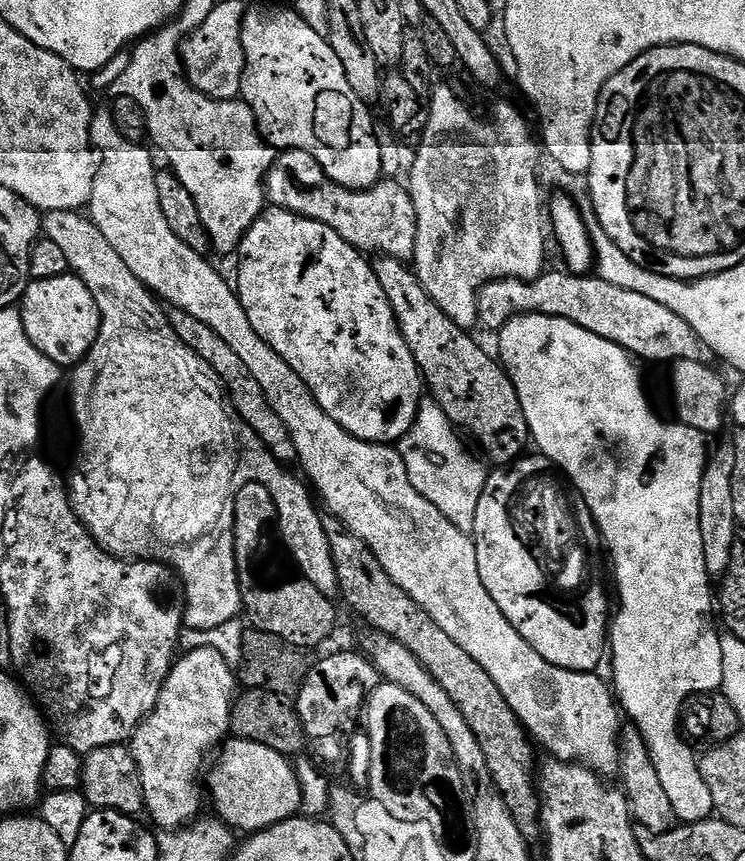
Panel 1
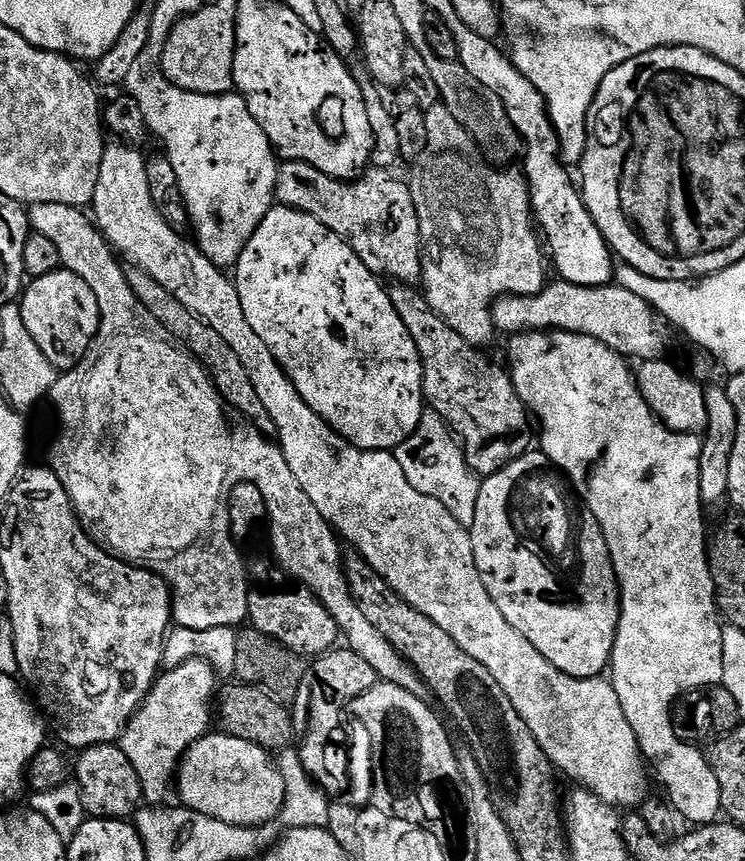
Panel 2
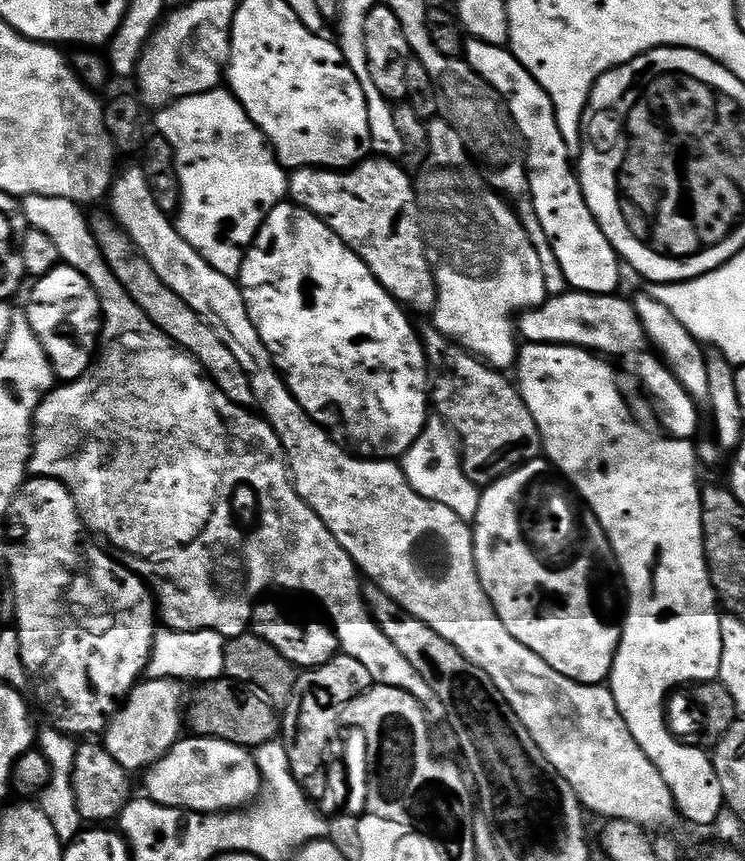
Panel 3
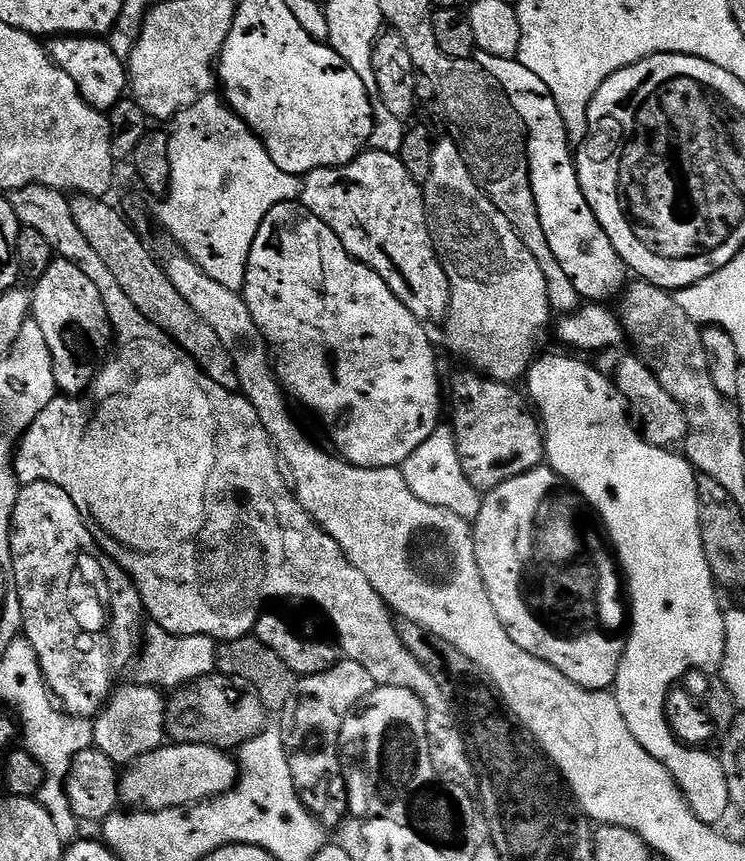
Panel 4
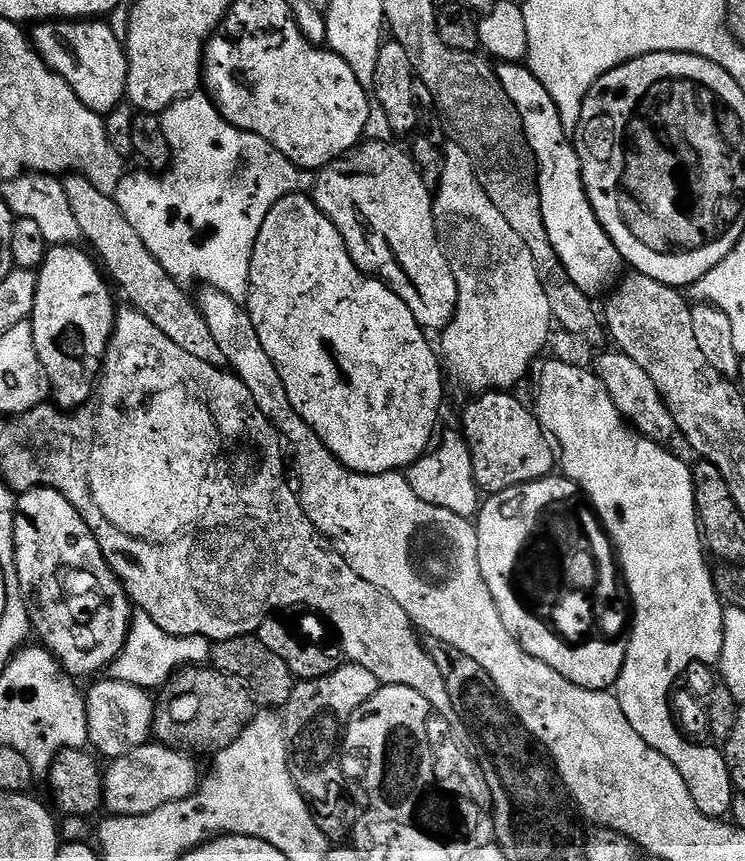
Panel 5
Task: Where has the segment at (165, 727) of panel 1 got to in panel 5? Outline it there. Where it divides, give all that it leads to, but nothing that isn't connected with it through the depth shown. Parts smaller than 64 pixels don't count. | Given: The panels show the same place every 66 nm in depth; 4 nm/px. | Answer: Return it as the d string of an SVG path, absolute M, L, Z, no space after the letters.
M111 678L99 680L97 679L95 681L97 684L86 692L88 744L101 757L115 758L130 754L135 748L141 748L142 745L149 743L154 715L153 697L148 697L151 695L145 689L121 680Z

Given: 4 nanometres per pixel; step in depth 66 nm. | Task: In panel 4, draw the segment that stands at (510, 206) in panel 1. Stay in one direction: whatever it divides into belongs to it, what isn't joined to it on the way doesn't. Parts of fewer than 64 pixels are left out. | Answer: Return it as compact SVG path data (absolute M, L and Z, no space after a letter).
M447 139L435 141L434 166L430 166L429 180L422 185L422 191L432 245L450 282L450 306L446 317L448 344L462 359L469 360L477 373L489 380L516 382L519 376L521 379L527 373L537 355L536 339L540 336L540 328L547 326L548 315L552 316L554 312L547 300L546 278L534 255L530 254L522 238L518 238L514 226L506 222L506 214L502 214L480 189L472 169L464 161L460 145L455 139Z

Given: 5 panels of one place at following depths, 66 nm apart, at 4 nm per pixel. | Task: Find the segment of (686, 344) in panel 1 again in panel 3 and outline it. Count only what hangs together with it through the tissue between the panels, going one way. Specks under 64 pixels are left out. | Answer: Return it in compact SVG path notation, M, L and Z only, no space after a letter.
M575 290L564 291L560 296L549 295L542 306L521 312L518 336L529 344L569 344L587 348L605 358L631 358L635 352L645 351L648 344L648 336L631 299L623 300L620 294L603 296Z

